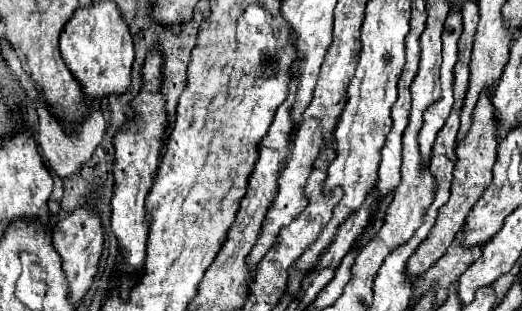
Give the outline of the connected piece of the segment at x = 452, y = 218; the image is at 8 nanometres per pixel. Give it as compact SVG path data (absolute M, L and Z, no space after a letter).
M485 92L485 96L481 96L481 100L477 102L477 108L473 110L473 124L471 124L469 132L467 132L465 140L457 142L457 148L455 148L457 164L455 164L455 172L453 172L451 198L439 210L437 222L433 226L433 232L425 238L425 244L421 244L421 248L417 248L417 252L409 260L409 276L413 276L413 278L417 278L425 270L429 270L445 254L445 250L453 242L455 234L463 228L467 214L471 212L471 208L475 206L475 202L481 198L483 190L491 182L491 168L495 164L497 144L499 144L497 120L493 120L493 106L491 104L493 104L491 102L491 92Z

